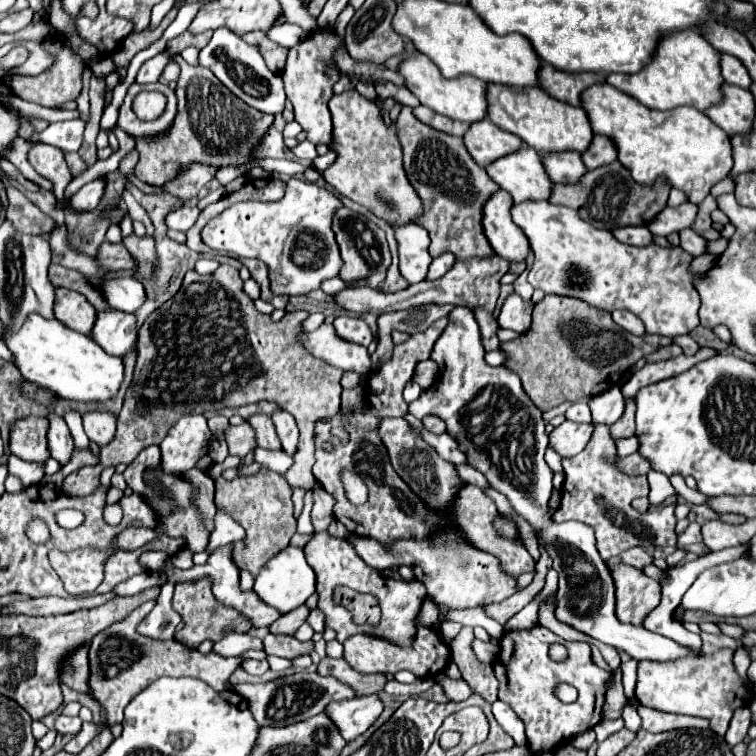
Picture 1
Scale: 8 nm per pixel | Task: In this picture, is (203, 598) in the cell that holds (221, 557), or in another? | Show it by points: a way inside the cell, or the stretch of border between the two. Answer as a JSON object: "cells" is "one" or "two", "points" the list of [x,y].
{"cells":"two","points":[[175,585],[210,577],[213,582],[214,596],[222,604],[235,608],[238,612],[245,614],[253,622],[253,627]]}

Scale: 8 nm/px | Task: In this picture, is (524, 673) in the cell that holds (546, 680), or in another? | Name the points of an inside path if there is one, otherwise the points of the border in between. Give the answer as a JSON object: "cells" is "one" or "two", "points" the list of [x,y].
{"cells":"one","points":[[534,681]]}

